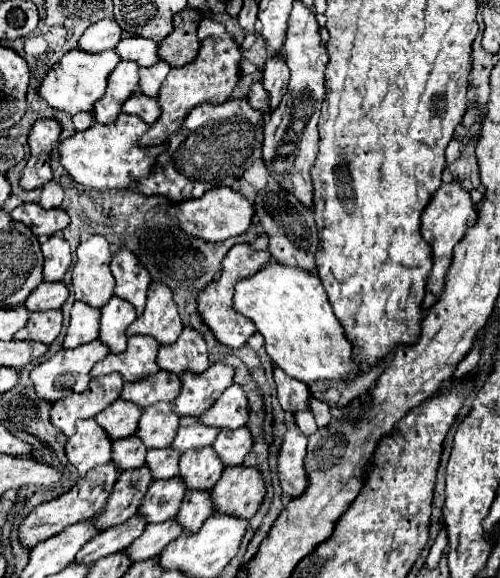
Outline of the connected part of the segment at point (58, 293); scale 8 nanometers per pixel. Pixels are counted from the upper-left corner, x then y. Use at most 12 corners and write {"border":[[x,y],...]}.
{"border":[[40,283],[24,301],[28,311],[60,309],[66,285]]}

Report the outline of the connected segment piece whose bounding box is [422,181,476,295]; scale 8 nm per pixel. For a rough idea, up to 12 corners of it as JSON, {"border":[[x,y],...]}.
{"border":[[444,183],[422,213],[432,247],[428,291],[440,295],[456,243],[476,223],[470,193]]}

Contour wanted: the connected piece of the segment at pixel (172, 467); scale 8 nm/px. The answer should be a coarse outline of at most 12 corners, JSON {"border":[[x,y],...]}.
{"border":[[150,449],[146,467],[152,477],[176,477],[180,453],[176,449]]}

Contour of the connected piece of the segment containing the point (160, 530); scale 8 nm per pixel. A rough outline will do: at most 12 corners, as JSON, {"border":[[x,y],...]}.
{"border":[[176,521],[146,525],[124,549],[130,561],[158,557],[180,537]]}

